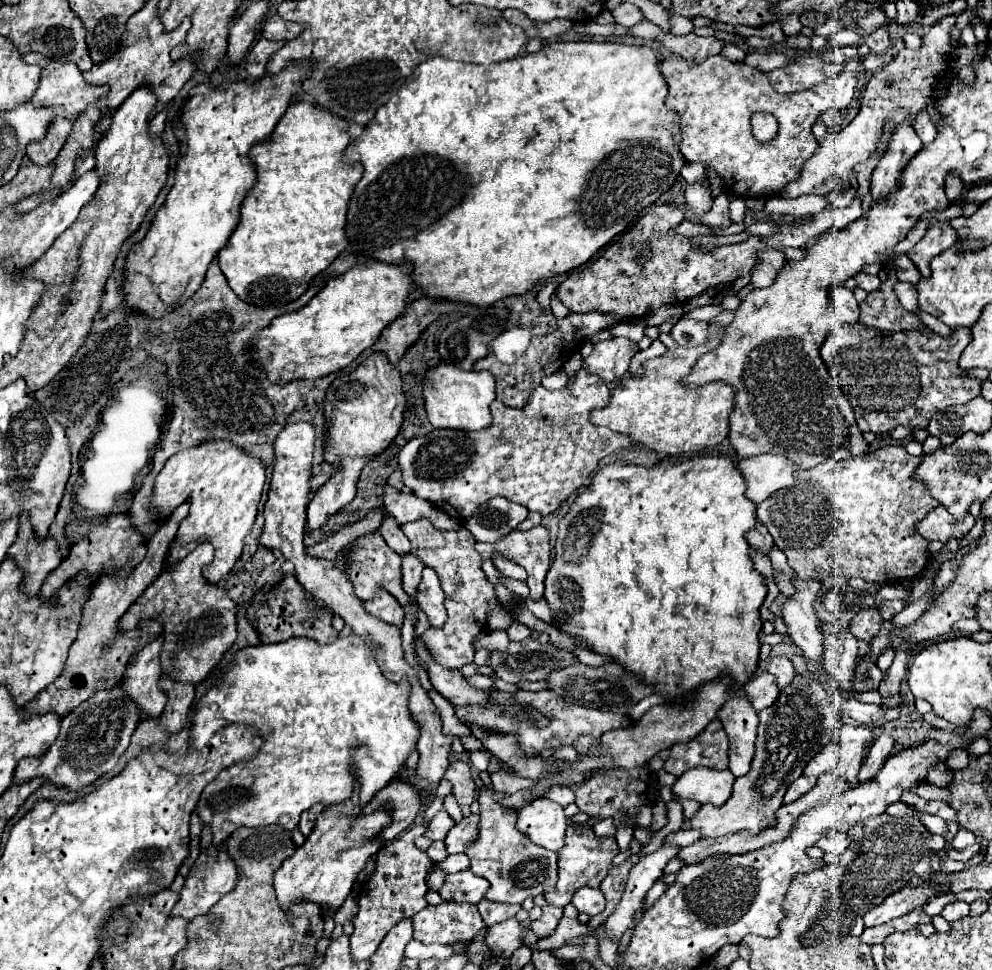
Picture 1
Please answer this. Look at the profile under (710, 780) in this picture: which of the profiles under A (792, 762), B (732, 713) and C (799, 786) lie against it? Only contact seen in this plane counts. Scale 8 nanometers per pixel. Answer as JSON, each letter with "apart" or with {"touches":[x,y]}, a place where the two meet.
{"A":{"touches":[726,801]},"B":{"touches":[732,773]},"C":"apart"}

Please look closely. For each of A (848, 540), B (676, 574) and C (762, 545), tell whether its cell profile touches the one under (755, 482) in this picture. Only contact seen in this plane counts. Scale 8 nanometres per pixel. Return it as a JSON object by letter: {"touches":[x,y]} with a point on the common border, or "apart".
{"A":{"touches":[781,488]},"B":{"touches":[745,483]},"C":"apart"}

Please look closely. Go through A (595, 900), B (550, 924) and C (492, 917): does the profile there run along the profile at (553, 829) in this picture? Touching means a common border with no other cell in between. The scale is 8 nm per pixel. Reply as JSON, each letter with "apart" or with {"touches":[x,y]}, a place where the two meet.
{"A":"apart","B":"apart","C":"apart"}

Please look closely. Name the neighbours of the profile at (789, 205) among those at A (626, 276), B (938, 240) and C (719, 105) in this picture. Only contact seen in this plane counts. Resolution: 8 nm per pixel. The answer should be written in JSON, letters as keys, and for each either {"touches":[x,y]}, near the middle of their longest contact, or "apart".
{"A":{"touches":[818,211]},"B":"apart","C":{"touches":[773,196]}}

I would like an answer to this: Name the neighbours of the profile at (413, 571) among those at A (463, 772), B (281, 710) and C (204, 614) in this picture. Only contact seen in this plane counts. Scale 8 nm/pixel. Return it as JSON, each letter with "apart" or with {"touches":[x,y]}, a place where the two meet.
{"A":"apart","B":"apart","C":"apart"}

